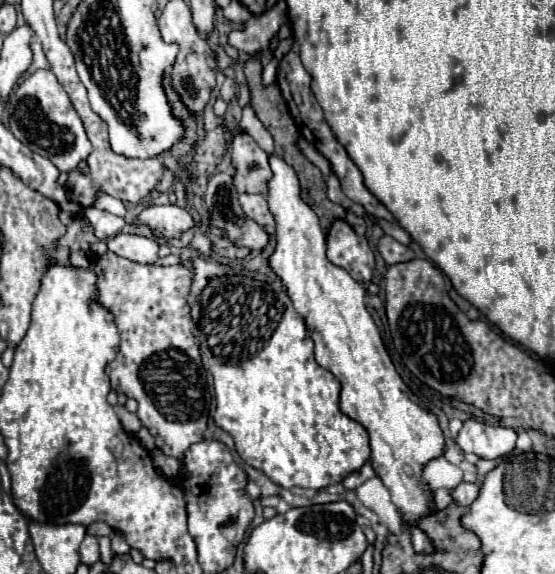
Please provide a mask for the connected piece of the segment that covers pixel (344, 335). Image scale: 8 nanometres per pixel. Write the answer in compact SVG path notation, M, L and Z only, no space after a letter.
M269 156L269 166L273 176L267 182L267 204L275 218L277 240L269 266L281 278L311 334L315 360L341 382L341 412L367 428L375 474L391 492L391 500L401 510L403 520L415 524L429 514L433 504L431 492L421 484L421 472L429 460L439 458L445 450L439 422L395 372L381 334L367 312L365 288L347 270L327 260L325 234L317 214L301 200L295 170L279 156Z

